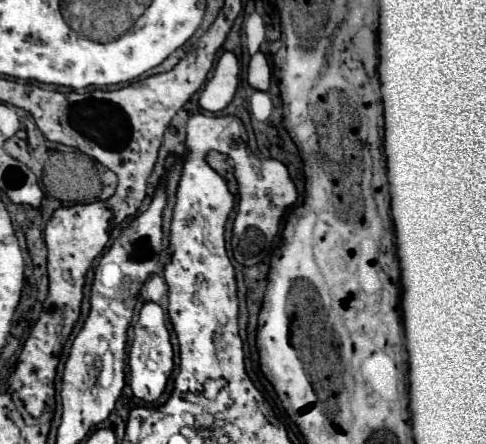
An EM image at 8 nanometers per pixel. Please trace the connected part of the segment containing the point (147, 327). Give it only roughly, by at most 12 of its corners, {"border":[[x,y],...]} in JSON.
{"border":[[146,303],[128,355],[130,387],[146,403],[166,389],[174,353],[164,313]]}

